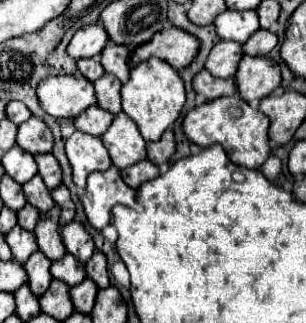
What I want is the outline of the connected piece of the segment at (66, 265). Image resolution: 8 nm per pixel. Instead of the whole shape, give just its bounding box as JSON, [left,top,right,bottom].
[51,254,85,286]

